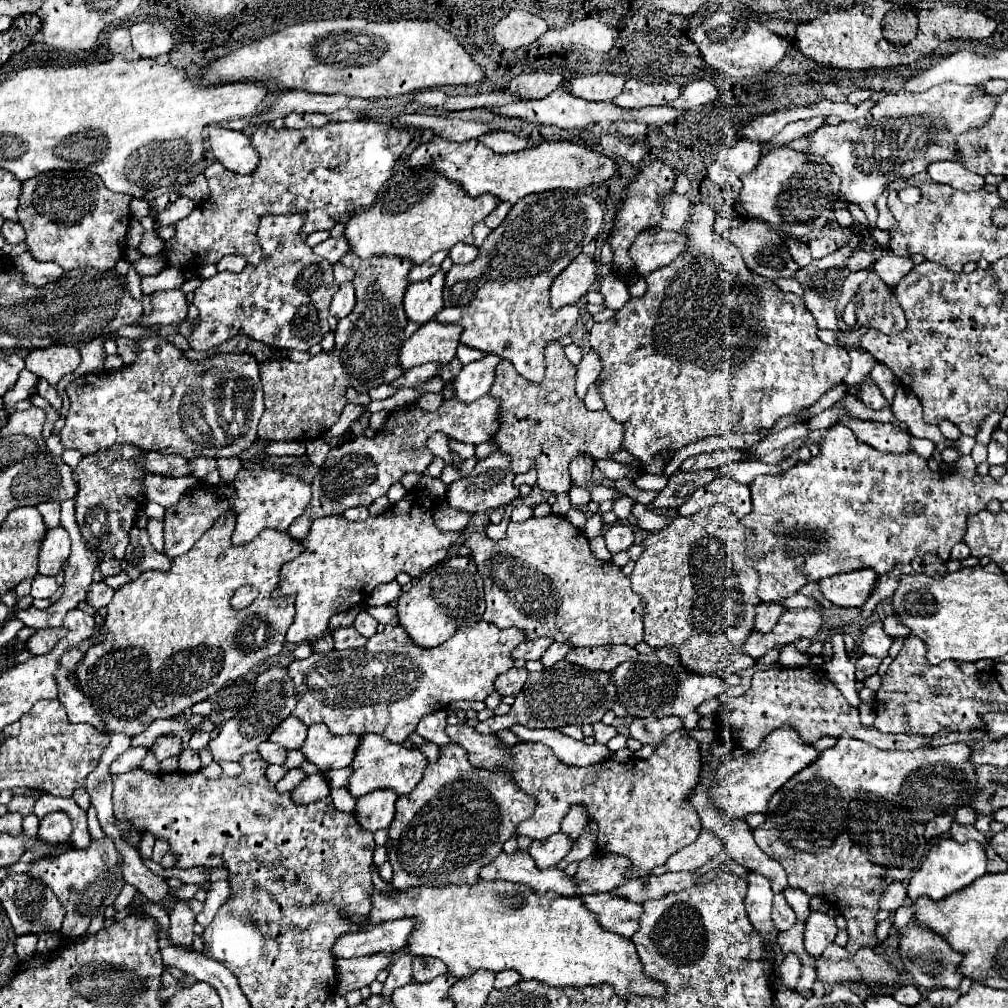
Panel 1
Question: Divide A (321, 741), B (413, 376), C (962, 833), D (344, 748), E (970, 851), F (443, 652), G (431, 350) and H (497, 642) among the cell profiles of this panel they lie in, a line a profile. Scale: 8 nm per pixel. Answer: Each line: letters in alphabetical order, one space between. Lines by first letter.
A D
B
C
E
F H
G

